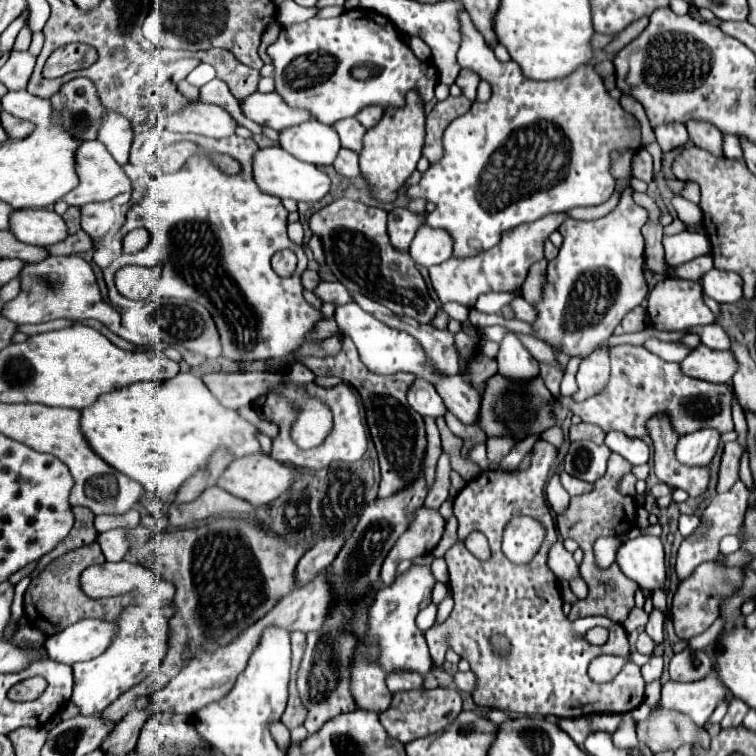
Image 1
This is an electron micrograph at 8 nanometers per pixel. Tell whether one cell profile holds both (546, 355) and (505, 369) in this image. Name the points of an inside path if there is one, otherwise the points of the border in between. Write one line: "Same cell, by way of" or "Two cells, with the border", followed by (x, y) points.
Two cells, with the border (516, 334), (516, 336), (522, 341), (522, 344), (526, 346), (527, 351), (529, 351), (529, 353), (531, 353), (531, 355), (540, 364)

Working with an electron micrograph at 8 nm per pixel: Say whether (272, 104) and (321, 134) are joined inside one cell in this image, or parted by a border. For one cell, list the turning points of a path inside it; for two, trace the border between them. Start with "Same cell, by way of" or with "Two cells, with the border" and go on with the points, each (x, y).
Two cells, with the border (279, 132), (282, 132), (283, 129), (303, 124), (305, 123), (305, 121), (313, 120)

